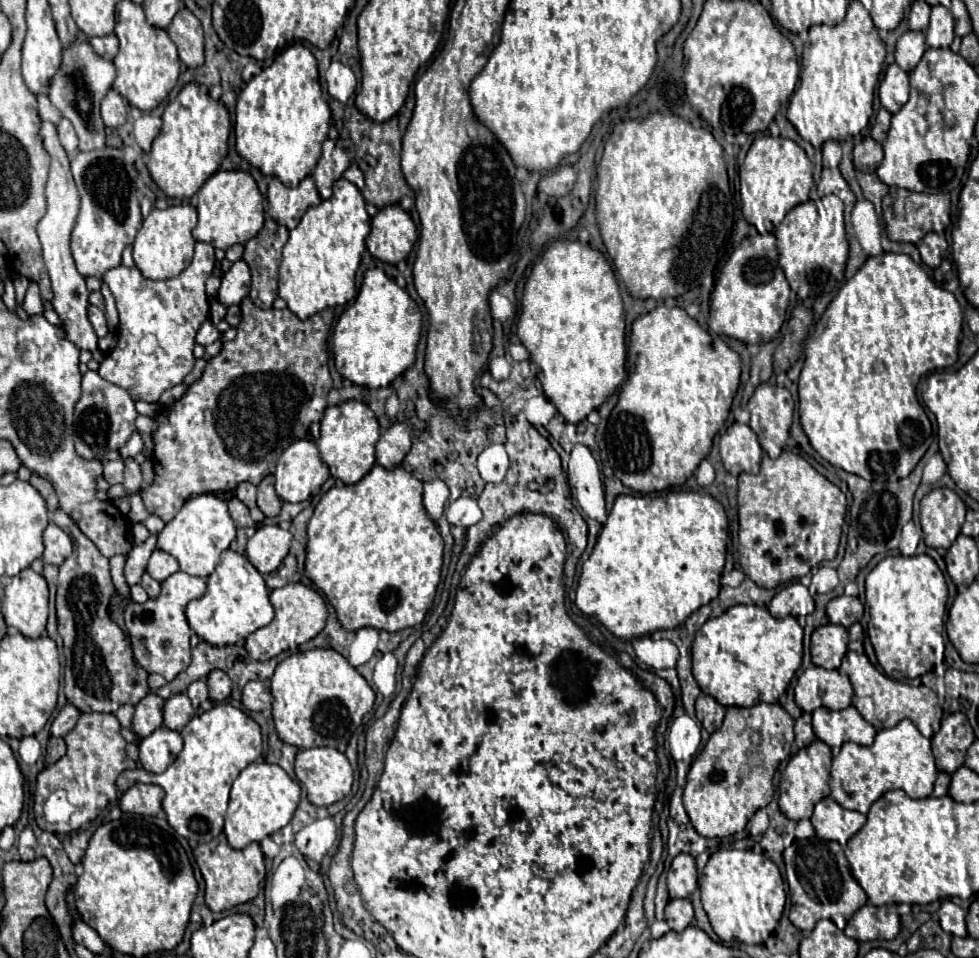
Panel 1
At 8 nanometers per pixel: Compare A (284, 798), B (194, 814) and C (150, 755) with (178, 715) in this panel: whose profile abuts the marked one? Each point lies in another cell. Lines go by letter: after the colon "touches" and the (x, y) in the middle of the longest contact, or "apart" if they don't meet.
A: apart
B: touches (187, 722)
C: touches (171, 728)

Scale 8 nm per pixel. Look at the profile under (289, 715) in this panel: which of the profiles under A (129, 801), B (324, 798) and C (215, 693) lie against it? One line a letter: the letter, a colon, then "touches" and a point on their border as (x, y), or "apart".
A: apart
B: touches (320, 746)
C: apart

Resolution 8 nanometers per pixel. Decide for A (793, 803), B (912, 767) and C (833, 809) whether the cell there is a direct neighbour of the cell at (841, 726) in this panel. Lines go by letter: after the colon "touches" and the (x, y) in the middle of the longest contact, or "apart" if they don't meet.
A: touches (826, 744)
B: touches (856, 744)
C: apart

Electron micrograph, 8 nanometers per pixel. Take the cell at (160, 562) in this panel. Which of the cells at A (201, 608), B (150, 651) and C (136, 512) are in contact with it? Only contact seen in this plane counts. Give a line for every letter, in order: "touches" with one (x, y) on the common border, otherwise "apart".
A: apart
B: touches (169, 576)
C: apart

